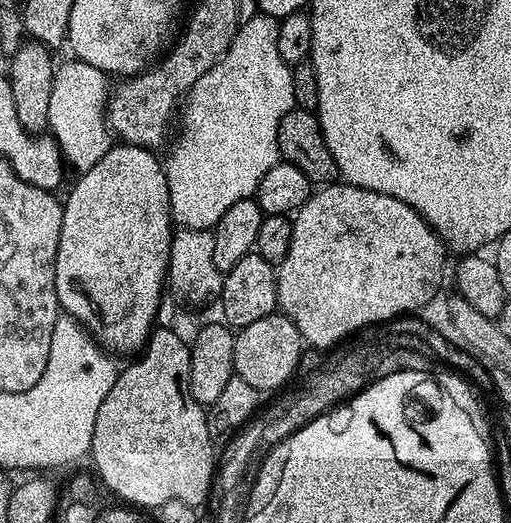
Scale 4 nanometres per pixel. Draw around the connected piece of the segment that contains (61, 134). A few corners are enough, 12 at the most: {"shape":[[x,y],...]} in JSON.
{"shape":[[68,59],[55,71],[50,134],[88,171],[113,146],[106,72]]}

